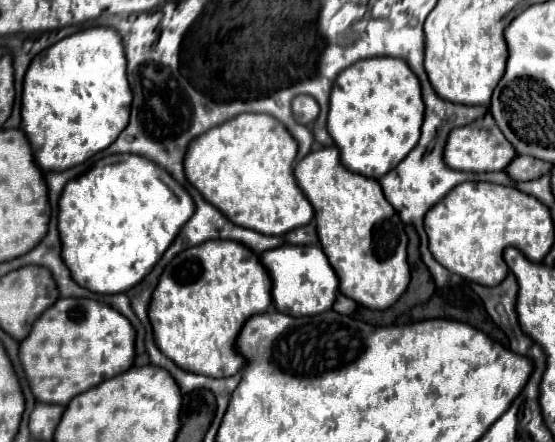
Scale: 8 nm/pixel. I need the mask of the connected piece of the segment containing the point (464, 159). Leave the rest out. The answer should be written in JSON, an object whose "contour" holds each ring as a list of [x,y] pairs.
{"contour":[[[490,113],[466,127],[454,129],[450,133],[450,139],[446,141],[446,151],[444,151],[444,159],[448,167],[454,167],[458,171],[470,171],[470,173],[502,171],[514,159],[514,155],[516,155],[514,147],[506,141],[502,131],[498,131],[498,125],[494,123]]]}

